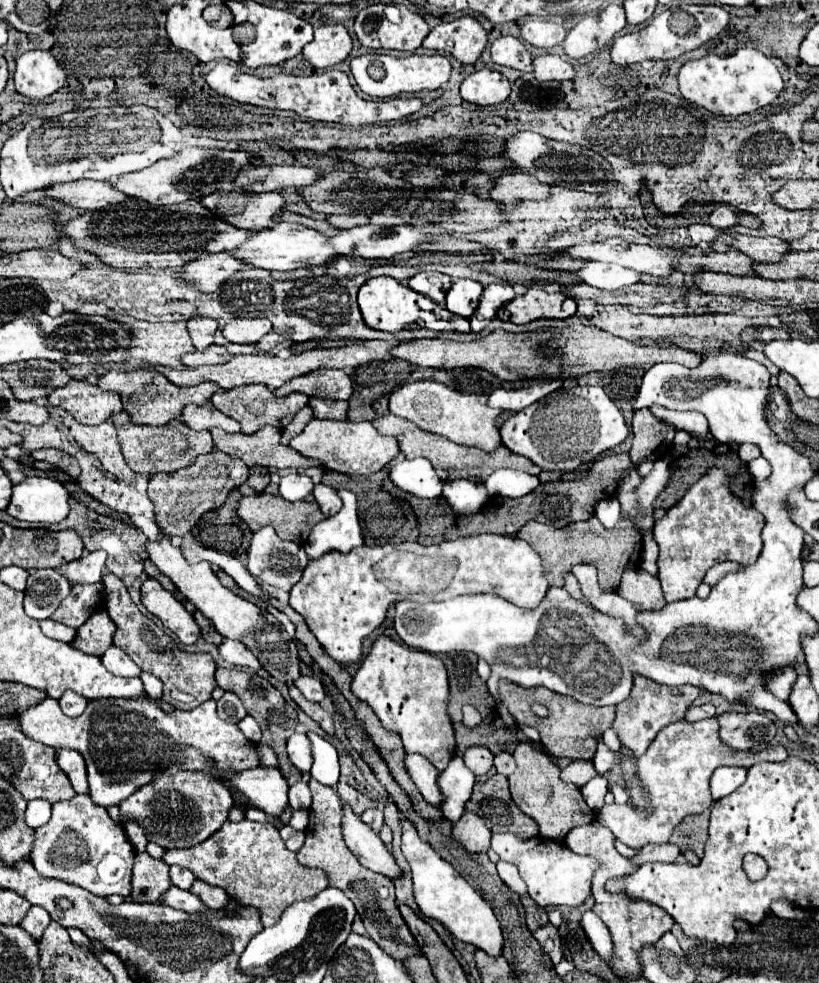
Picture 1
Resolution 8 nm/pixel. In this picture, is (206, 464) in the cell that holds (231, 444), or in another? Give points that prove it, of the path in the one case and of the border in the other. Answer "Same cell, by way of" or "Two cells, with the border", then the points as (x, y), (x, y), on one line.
Two cells, with the border (214, 448), (220, 449), (231, 457), (241, 459), (250, 468)

